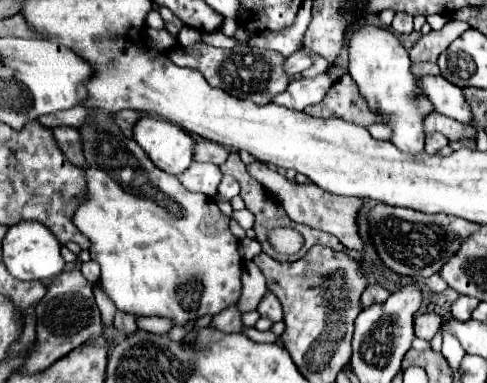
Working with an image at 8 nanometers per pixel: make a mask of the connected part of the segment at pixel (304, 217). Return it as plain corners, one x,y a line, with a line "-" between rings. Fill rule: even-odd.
252,162
246,166
248,174
258,180
264,188
268,188
272,194
276,194
276,198
280,200
280,204
284,206
286,214
300,224
306,224
310,228
328,232
332,236
336,236
346,248
362,252
364,250
364,242
358,234
358,212
364,206
364,198
346,198
346,196
336,196
336,194
328,194
326,190
320,190
320,186
308,182
308,184
296,184
290,182
286,176
282,176
280,172
276,172
274,168
262,164
262,162

